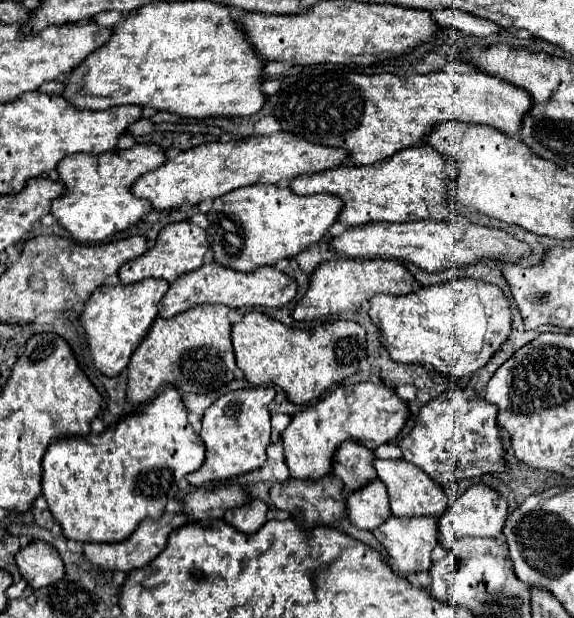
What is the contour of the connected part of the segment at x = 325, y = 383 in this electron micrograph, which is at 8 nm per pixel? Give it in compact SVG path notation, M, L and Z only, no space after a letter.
M248 311L242 321L232 327L232 343L236 363L252 385L278 385L288 401L296 405L320 397L334 383L354 375L366 357L366 329L342 319L304 331L286 327L260 311Z

